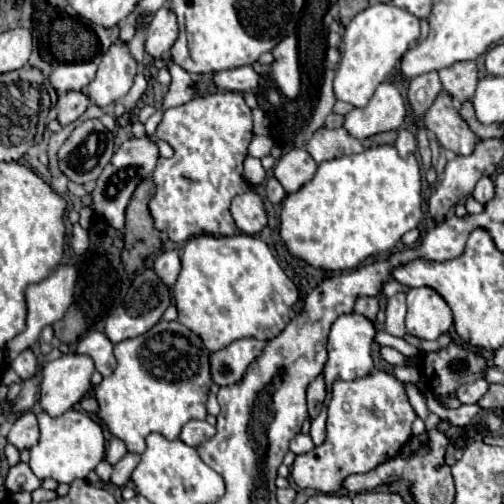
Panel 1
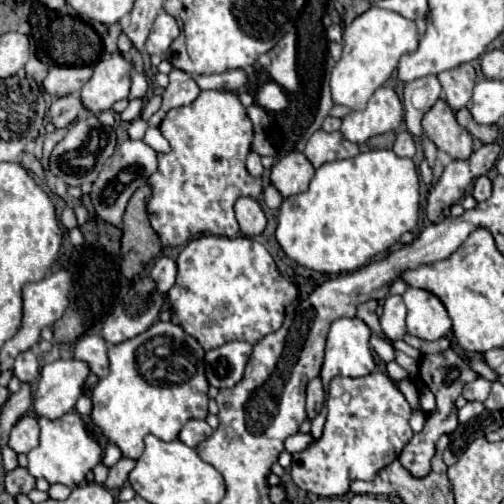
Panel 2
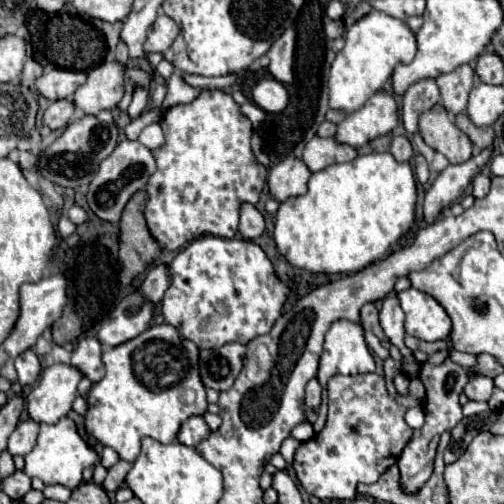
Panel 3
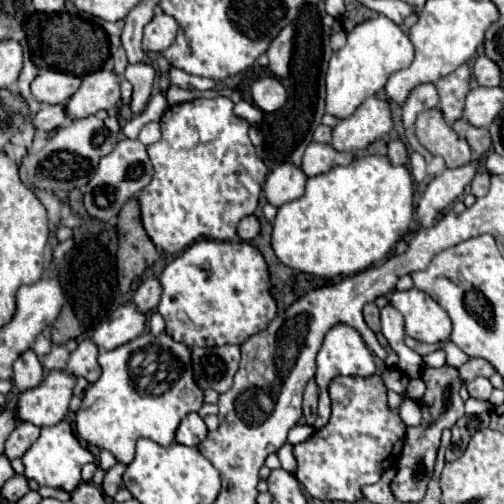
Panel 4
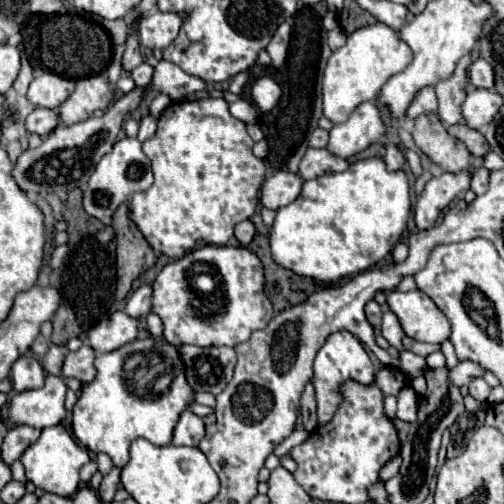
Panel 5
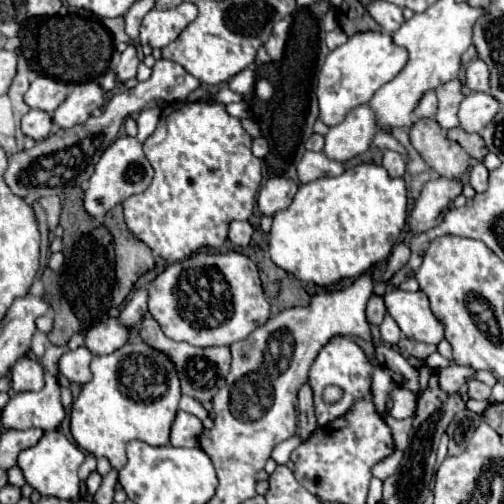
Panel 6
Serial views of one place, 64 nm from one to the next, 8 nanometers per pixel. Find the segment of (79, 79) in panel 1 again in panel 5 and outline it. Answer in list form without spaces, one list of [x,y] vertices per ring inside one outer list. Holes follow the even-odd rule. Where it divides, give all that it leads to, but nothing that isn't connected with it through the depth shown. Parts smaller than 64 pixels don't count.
[[[38,72],[28,88],[28,100],[34,106],[54,110],[72,94],[72,88],[74,88],[74,80],[64,80],[48,72]]]

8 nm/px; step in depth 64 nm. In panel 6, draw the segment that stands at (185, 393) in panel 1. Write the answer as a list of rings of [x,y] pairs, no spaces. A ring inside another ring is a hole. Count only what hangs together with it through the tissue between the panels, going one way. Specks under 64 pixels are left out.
[[[126,342],[122,348],[108,356],[94,356],[92,364],[92,380],[82,386],[70,410],[70,434],[76,444],[94,454],[96,458],[106,456],[114,470],[124,468],[126,464],[126,444],[132,440],[142,440],[150,446],[164,446],[170,438],[170,426],[178,412],[180,402],[180,380],[176,370],[172,372],[172,364],[162,352],[148,348],[144,342]]]

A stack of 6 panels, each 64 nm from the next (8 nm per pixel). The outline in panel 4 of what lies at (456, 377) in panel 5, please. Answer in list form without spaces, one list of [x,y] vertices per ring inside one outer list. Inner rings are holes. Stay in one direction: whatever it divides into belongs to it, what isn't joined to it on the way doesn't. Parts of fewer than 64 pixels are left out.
[[[476,358],[468,360],[466,364],[462,364],[458,368],[458,376],[460,376],[460,380],[464,384],[470,382],[470,380],[474,380],[474,378],[478,378],[478,376],[486,376],[488,378],[492,374],[494,374],[494,368],[486,360],[476,360]]]

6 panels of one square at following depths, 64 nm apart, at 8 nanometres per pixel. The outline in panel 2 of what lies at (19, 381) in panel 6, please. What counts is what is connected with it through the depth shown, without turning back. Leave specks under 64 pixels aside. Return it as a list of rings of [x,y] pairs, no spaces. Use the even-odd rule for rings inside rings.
[[[30,350],[18,354],[16,364],[14,364],[14,372],[16,372],[20,382],[34,384],[38,380],[38,376],[40,376],[40,364],[38,364],[36,354],[30,352]]]

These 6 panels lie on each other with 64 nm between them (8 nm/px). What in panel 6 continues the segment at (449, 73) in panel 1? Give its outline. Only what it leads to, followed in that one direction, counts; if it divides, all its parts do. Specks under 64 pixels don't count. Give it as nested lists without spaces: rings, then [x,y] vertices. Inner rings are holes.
[[[460,80],[442,84],[440,88],[436,88],[436,96],[438,96],[438,112],[434,116],[434,120],[444,128],[458,128],[458,106],[464,100],[464,94],[460,90]]]

